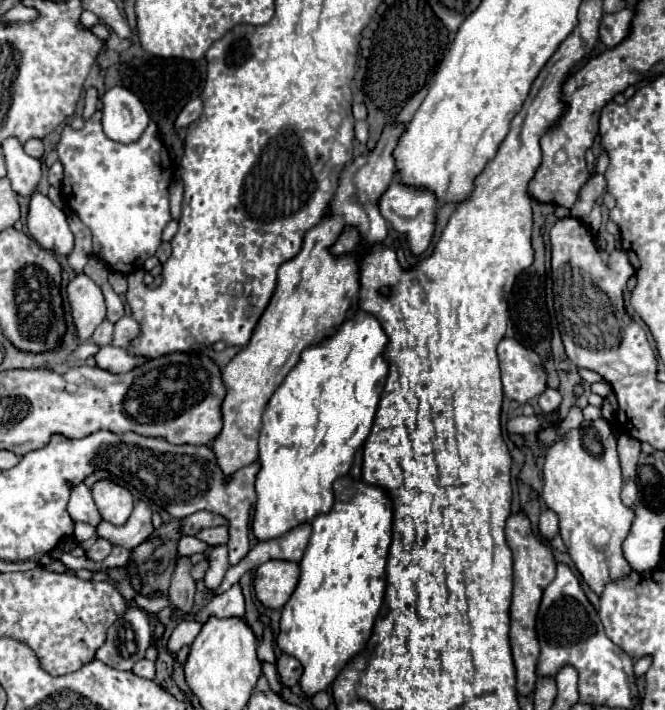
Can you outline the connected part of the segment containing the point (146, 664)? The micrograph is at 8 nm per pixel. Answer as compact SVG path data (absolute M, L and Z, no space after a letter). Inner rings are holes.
M143 658L141 662L135 664L135 668L131 672L137 674L137 676L141 676L141 678L155 678L155 664L151 660Z

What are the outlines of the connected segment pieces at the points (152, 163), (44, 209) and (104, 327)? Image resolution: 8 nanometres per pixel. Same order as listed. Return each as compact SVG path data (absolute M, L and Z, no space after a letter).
M97 110L81 130L73 130L69 124L63 128L57 154L65 168L65 200L91 230L97 258L113 272L131 274L139 270L143 266L139 262L155 254L161 244L161 232L171 222L169 184L175 166L159 138L157 124L151 122L137 142L121 144L105 136L101 112Z
M35 192L31 196L31 206L27 214L27 228L33 240L49 252L69 256L73 248L73 232L69 230L65 214L53 206L53 202Z
M103 320L97 326L97 330L93 332L93 342L97 346L107 346L107 344L111 344L111 340L113 340L113 324L109 320Z

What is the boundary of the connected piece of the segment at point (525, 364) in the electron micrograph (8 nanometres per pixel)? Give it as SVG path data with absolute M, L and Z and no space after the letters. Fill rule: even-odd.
M503 338L497 346L503 394L509 400L525 404L547 388L547 376L541 358L513 338Z

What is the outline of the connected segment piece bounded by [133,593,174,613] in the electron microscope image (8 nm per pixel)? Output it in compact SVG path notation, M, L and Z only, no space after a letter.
M137 593L133 600L137 603L137 605L147 612L158 613L162 609L169 607L170 609L174 609L174 606L170 603L167 597L159 597L159 598L147 598Z

